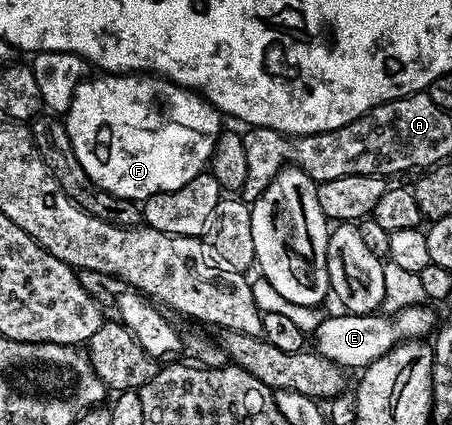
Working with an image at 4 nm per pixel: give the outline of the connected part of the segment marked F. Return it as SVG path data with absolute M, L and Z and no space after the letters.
M103 72L98 76L100 78L84 77L77 84L65 115L69 140L73 140L73 152L77 152L77 160L81 160L81 168L89 172L89 180L93 180L93 184L118 198L142 203L154 194L185 188L189 180L208 169L211 153L225 129L225 122L206 98L186 86L146 72Z

